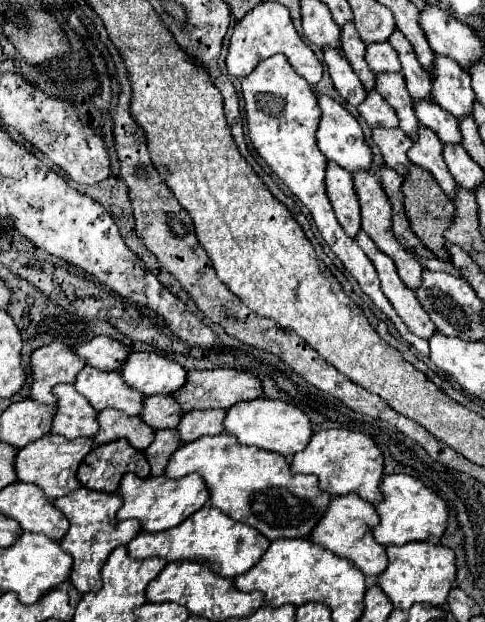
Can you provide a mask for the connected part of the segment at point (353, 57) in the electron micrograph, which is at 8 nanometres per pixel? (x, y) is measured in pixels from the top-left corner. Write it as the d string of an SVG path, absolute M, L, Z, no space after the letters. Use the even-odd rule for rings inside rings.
M347 22L341 26L341 52L345 54L345 58L353 66L353 70L359 76L359 80L363 82L363 86L367 90L373 90L373 72L367 68L365 56L363 56L365 54L365 42L357 36L353 22Z

